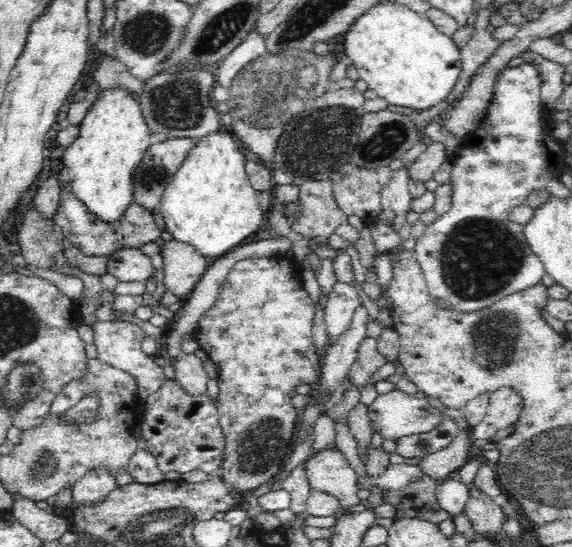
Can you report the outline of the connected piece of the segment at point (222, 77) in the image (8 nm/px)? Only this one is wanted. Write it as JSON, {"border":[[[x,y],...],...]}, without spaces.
{"border":[[[253,28],[218,65],[218,84],[229,88],[233,78],[259,56],[266,54],[266,39]]]}

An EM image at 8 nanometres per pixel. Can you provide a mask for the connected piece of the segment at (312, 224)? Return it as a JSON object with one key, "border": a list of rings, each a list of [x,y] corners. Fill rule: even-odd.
{"border":[[[303,179],[299,185],[300,214],[294,218],[288,218],[288,224],[294,232],[307,236],[309,239],[318,239],[320,236],[330,237],[340,223],[348,223],[348,216],[344,214],[336,204],[333,197],[333,184],[328,180]]]}

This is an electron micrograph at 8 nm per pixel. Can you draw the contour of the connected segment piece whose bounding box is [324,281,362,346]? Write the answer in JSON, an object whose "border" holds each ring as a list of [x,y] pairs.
{"border":[[[336,281],[332,292],[327,296],[324,308],[328,345],[332,346],[340,333],[343,333],[351,323],[354,310],[362,304],[356,288],[348,283]]]}

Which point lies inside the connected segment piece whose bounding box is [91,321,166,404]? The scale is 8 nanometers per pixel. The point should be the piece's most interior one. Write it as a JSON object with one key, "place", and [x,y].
{"place":[119,343]}

